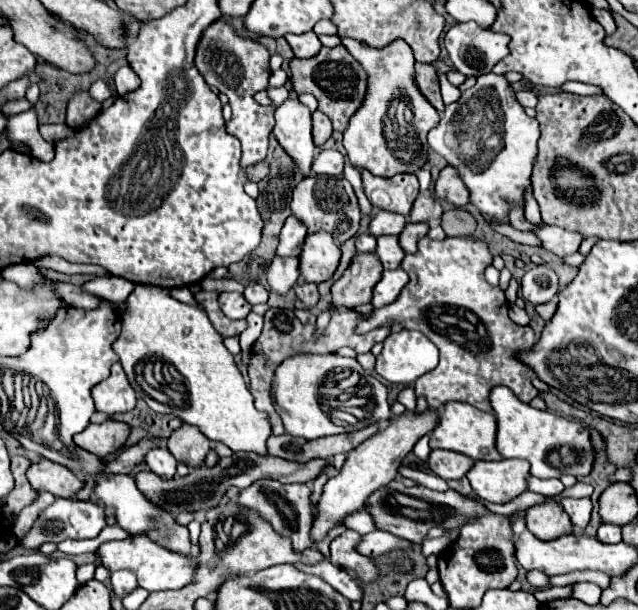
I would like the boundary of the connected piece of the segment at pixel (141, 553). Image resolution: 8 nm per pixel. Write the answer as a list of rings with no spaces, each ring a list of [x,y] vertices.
[[[131,536],[127,540],[113,540],[105,542],[97,548],[95,552],[105,568],[113,570],[133,570],[137,574],[139,586],[157,592],[157,590],[179,590],[195,582],[195,570],[197,570],[197,554],[191,556],[181,556],[177,552],[171,552],[157,542],[153,542],[149,536]]]

